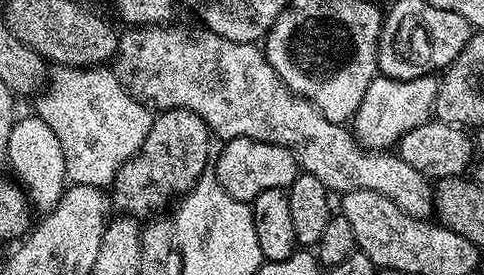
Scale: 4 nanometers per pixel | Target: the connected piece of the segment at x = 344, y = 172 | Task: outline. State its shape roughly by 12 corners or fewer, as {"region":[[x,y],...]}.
{"region":[[174,26],[120,33],[112,73],[222,141],[293,152],[330,193],[416,220],[434,185],[297,96],[257,44]]}

